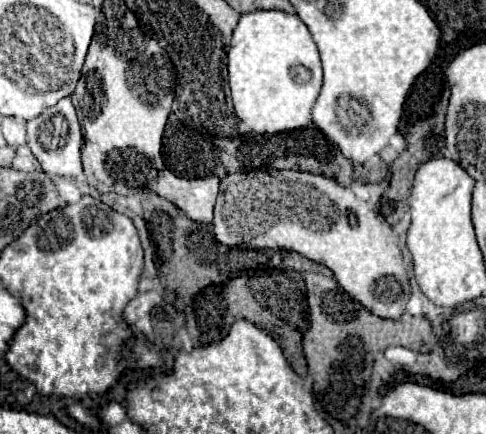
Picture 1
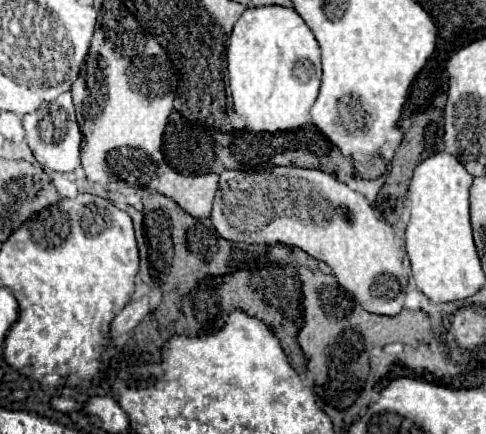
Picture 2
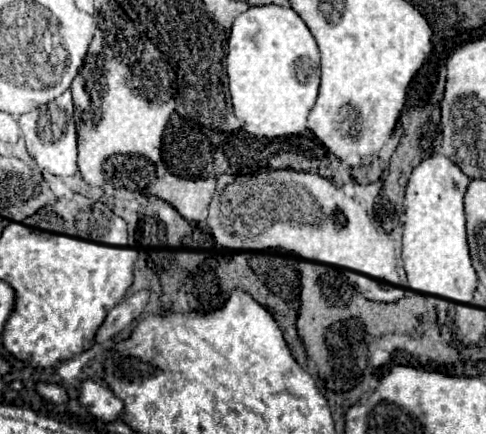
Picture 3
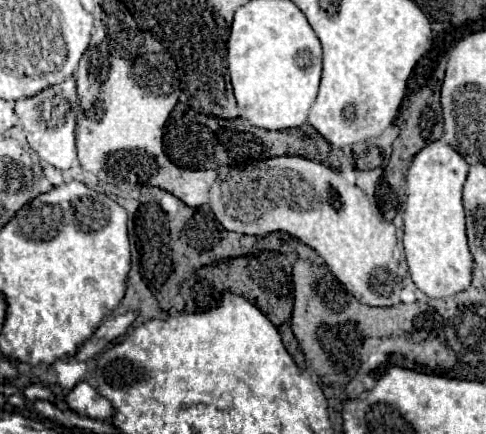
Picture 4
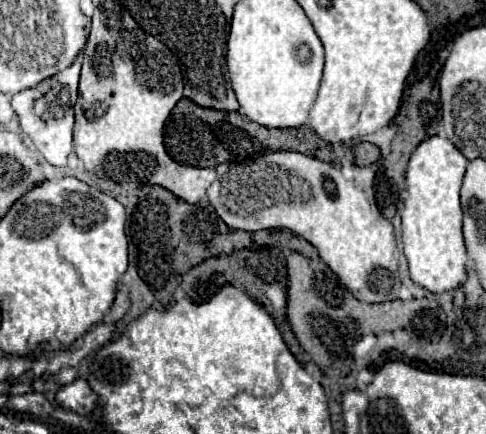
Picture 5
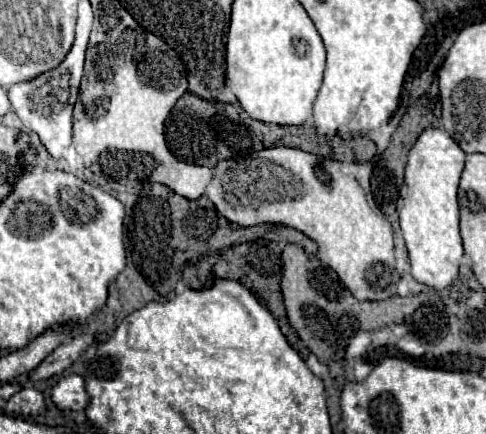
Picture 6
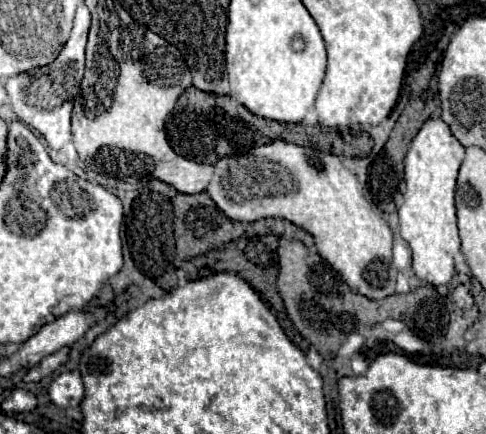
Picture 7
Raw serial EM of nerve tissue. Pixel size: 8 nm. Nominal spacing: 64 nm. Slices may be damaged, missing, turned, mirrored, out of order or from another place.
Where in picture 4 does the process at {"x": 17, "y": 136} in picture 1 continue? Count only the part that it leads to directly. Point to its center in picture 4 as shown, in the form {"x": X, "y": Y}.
{"x": 2, "y": 112}

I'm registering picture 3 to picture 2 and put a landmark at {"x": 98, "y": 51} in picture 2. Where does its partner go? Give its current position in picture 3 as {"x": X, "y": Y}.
{"x": 97, "y": 57}

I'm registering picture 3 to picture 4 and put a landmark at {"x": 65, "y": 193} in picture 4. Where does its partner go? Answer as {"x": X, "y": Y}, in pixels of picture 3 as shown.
{"x": 63, "y": 200}

